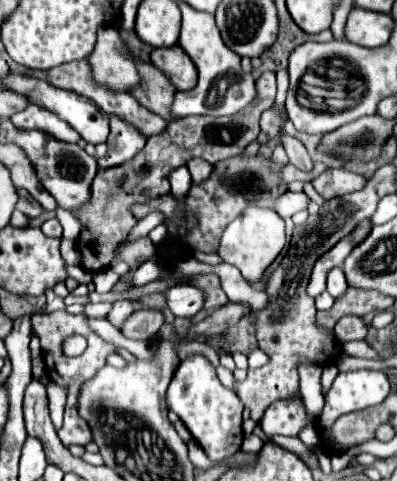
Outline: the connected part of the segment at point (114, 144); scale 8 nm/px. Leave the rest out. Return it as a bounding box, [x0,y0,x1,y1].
[98,116,146,168]

